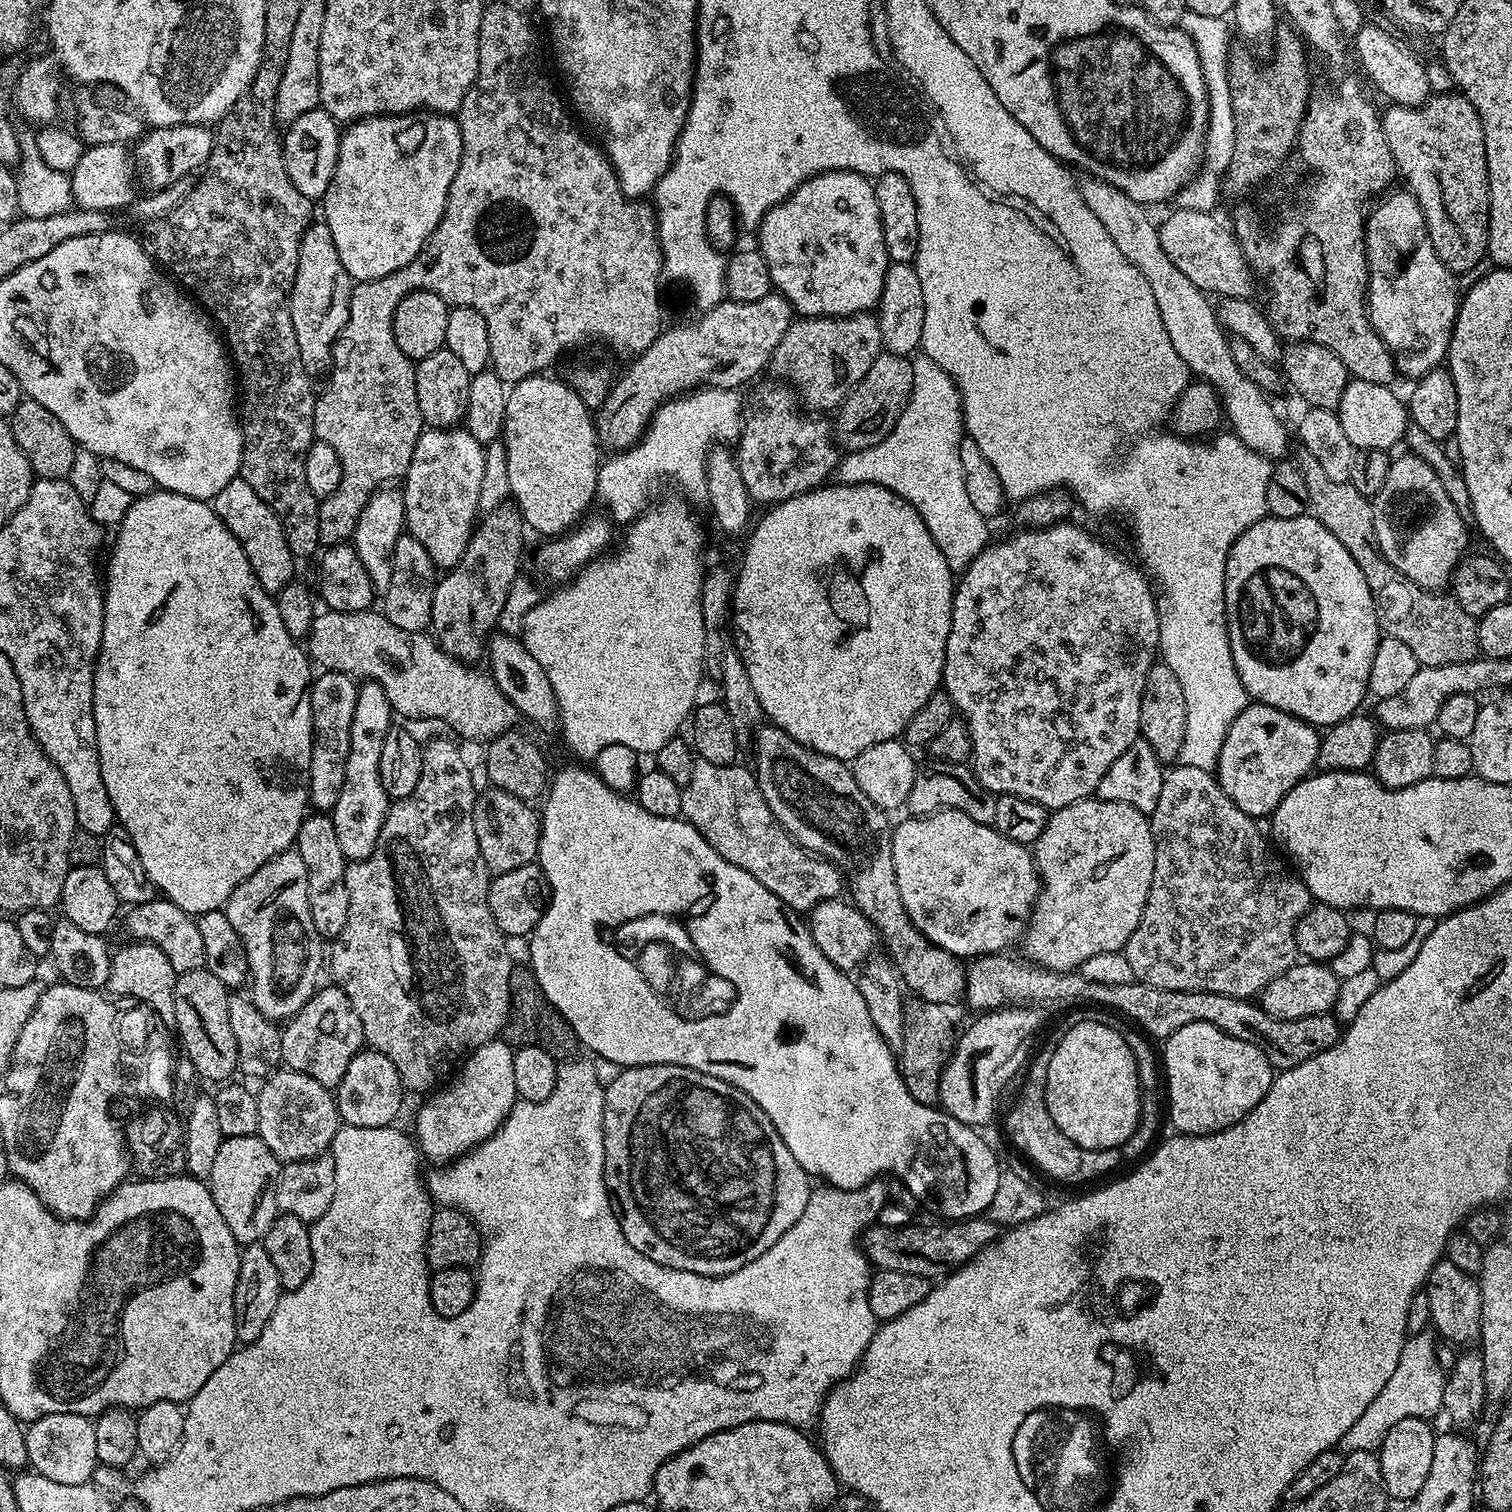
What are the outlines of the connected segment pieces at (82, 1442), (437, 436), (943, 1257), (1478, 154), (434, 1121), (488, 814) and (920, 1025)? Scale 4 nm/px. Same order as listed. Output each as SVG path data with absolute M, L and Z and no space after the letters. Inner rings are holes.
M46 1414L27 1425L24 1437L28 1464L50 1478L50 1482L87 1484L93 1479L92 1471L98 1468L98 1461L94 1450L94 1423L89 1417L78 1414Z
M463 426L428 428L420 433L414 446L414 458L410 458L408 472L402 477L404 522L407 535L418 538L418 542L426 546L426 554L430 554L437 569L453 568L462 558L472 537L480 512L478 489L482 483L482 469L486 467L484 449L485 445L480 444L478 438L470 435L468 429Z
M973 1216L971 1220L932 1223L936 1224L913 1222L901 1228L865 1228L862 1247L869 1265L882 1272L918 1274L929 1282L936 1282L973 1260L987 1244L993 1244L998 1235L998 1225L984 1216Z
M1455 91L1444 92L1440 95L1433 94L1428 101L1419 104L1417 108L1402 108L1399 106L1385 107L1382 112L1382 123L1384 126L1384 137L1390 146L1390 154L1396 160L1396 167L1401 177L1408 179L1407 191L1415 196L1420 208L1424 212L1424 225L1428 228L1428 237L1442 262L1453 274L1468 272L1485 259L1488 251L1488 171L1486 170L1486 142L1482 134L1482 122L1474 110L1472 103L1462 94Z
M497 1038L478 1046L463 1061L463 1064L459 1069L459 1072L461 1071L460 1077L453 1084L445 1083L439 1090L433 1091L425 1099L429 1100L416 1112L415 1143L425 1157L428 1155L430 1159L437 1160L437 1165L440 1166L457 1160L459 1156L464 1156L467 1152L471 1152L473 1148L477 1148L483 1140L492 1137L504 1125L504 1119L508 1117L518 1099L514 1086L514 1048L507 1039Z
M485 787L477 795L474 802L474 834L478 834L478 846L482 850L482 858L486 858L489 873L499 874L506 870L518 870L518 866L526 866L537 859L540 850L540 812L529 801L514 798L514 794L506 794L506 790Z
M912 998L904 1005L904 1041L898 1054L900 1073L906 1082L906 1090L923 1104L939 1105L940 1083L944 1068L956 1047L958 1028L952 1025L952 1016L945 1005Z

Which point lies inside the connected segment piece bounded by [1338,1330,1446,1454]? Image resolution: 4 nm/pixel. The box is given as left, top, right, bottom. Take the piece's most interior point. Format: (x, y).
(1415, 1389)

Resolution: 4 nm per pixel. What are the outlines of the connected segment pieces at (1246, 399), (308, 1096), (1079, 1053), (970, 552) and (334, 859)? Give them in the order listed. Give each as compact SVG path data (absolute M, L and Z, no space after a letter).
M1085 175L1078 187L1086 206L1094 210L1094 218L1106 226L1106 234L1114 238L1114 246L1122 250L1122 254L1150 282L1150 291L1154 293L1154 302L1158 302L1158 314L1162 314L1162 326L1174 346L1174 354L1186 362L1189 373L1193 377L1205 380L1216 388L1220 402L1224 405L1227 423L1232 423L1231 431L1246 446L1258 454L1276 462L1287 457L1288 432L1280 421L1278 413L1272 409L1269 397L1238 366L1234 366L1234 354L1230 354L1229 337L1226 335L1220 318L1216 315L1213 301L1201 288L1194 286L1174 262L1170 262L1166 250L1162 250L1160 229L1157 221L1145 205L1134 202L1130 194L1102 182L1097 176Z
M277 1070L261 1084L264 1085L256 1092L260 1140L270 1146L279 1160L289 1164L325 1155L331 1149L334 1134L342 1127L333 1089L291 1070Z
M1087 1018L1071 1026L1058 1042L1046 1077L1045 1100L1050 1117L1054 1118L1055 1125L1066 1134L1066 1138L1070 1138L1070 1142L1099 1152L1107 1148L1120 1150L1139 1126L1140 1093L1136 1060L1119 1027L1100 1024L1096 1018Z
M917 355L912 360L912 369L914 390L910 390L906 410L902 410L902 418L894 422L894 430L890 430L878 446L843 455L836 465L834 480L838 484L886 486L910 502L922 522L926 522L930 538L938 542L946 566L950 566L953 574L963 574L990 543L989 521L974 510L966 491L966 478L962 478L960 443L966 435L964 407L958 386L936 360Z
M305 815L296 835L294 850L300 855L302 862L306 862L308 901L310 918L314 918L314 930L318 930L325 941L331 942L338 934L342 934L342 926L346 926L346 918L350 914L350 894L346 890L344 877L346 861L342 846L338 846L338 833L334 830L331 815Z

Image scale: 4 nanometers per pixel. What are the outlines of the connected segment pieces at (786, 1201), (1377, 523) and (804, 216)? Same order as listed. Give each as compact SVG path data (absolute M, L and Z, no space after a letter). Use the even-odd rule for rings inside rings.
M643 1064L637 1068L624 1068L612 1081L607 1081L604 1090L604 1185L608 1187L608 1195L612 1197L620 1218L620 1231L630 1246L638 1254L650 1258L650 1262L658 1262L674 1270L686 1270L690 1274L703 1276L725 1276L731 1272L742 1270L754 1258L766 1254L798 1218L802 1218L802 1210L806 1210L806 1202L814 1191L810 1177L804 1171L794 1154L782 1142L774 1122L742 1090L730 1086L730 1082L722 1082L710 1074L695 1072L686 1066L673 1064Z
M1403 455L1393 459L1382 490L1371 497L1376 544L1386 562L1410 578L1410 582L1419 588L1444 590L1469 551L1469 525L1458 514L1454 502L1450 502L1438 474L1429 464L1417 456Z
M847 170L823 172L820 176L811 176L809 180L802 182L802 186L795 188L781 204L774 206L764 215L758 229L758 235L760 235L758 249L762 258L765 259L766 266L769 267L772 287L780 295L787 298L793 313L799 314L801 317L853 316L859 312L872 312L879 304L882 298L883 282L886 278L890 261L886 254L886 238L882 234L882 218L878 210L876 185L869 177L858 174L857 172L848 172Z

